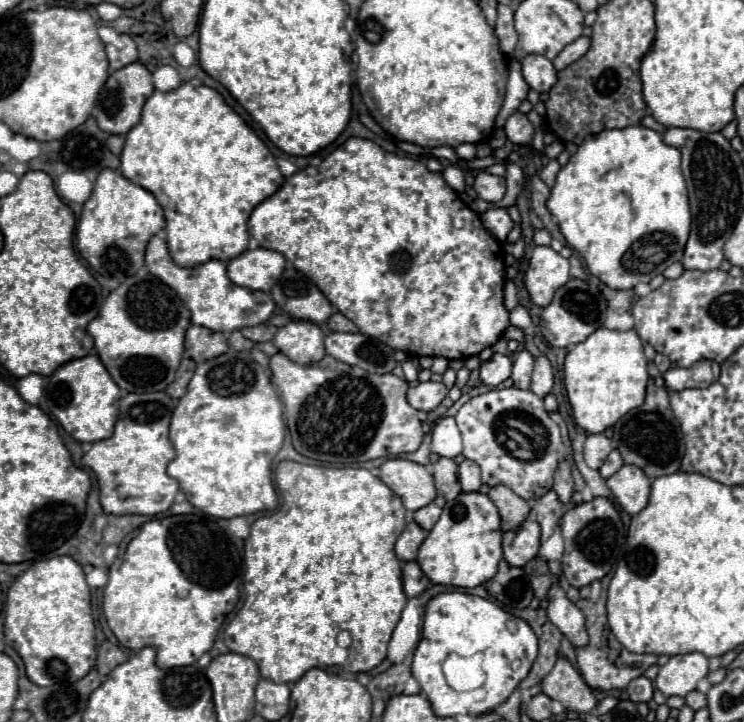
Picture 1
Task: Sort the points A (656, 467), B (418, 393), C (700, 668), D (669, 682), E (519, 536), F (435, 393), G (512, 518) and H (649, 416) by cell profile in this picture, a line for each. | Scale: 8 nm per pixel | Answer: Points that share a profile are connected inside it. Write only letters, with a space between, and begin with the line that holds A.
A H
B F
C D
E
G

